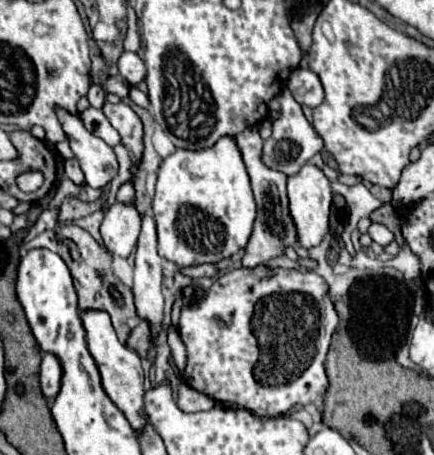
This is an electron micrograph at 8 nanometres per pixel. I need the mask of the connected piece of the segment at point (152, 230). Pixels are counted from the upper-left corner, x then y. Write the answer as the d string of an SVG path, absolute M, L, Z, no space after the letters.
M150 215L142 217L142 231L136 249L134 269L134 299L138 315L152 325L152 333L158 335L162 325L162 259L156 251L156 223Z

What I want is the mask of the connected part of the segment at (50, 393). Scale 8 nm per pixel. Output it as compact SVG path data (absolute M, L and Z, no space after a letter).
M44 353L42 355L42 371L40 371L40 385L46 397L56 397L62 383L62 365L58 363L56 355Z

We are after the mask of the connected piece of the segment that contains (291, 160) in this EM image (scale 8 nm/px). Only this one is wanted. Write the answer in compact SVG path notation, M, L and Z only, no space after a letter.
M284 87L282 93L278 95L278 101L282 105L282 113L280 117L274 121L274 129L272 129L272 137L264 141L264 149L262 149L262 163L266 163L266 167L284 173L286 177L296 175L300 171L300 167L316 153L322 151L324 143L322 139L316 135L314 127L306 121L306 117L302 115L302 107L294 101L292 93Z

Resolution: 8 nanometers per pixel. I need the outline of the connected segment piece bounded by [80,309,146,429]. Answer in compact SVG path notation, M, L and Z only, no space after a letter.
M82 309L80 311L80 319L86 331L86 343L88 343L88 351L92 355L92 359L96 361L96 367L100 371L102 377L102 387L106 391L106 395L116 403L116 407L126 415L126 419L130 421L130 425L134 429L142 429L146 425L146 417L144 417L144 371L140 365L140 357L138 353L130 351L126 345L122 345L116 337L116 331L112 327L110 315L106 311L98 311L98 309Z

